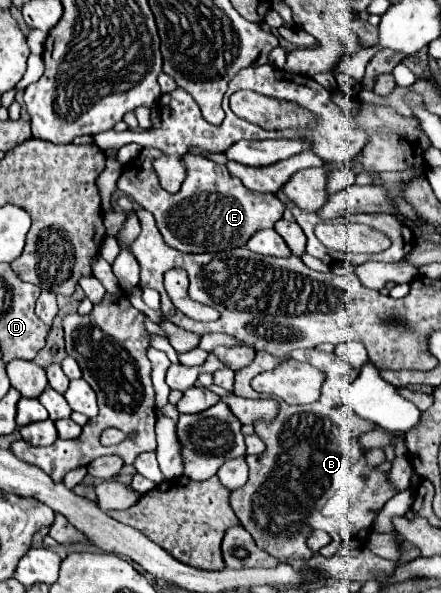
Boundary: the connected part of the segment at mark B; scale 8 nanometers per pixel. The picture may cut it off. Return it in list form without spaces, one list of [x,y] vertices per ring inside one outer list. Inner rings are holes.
[[[296,349],[292,357],[300,363],[314,365],[324,373],[324,385],[322,385],[322,395],[316,403],[312,405],[300,405],[300,407],[288,407],[286,403],[280,403],[280,413],[272,423],[256,423],[254,433],[264,441],[266,449],[260,455],[248,455],[246,463],[250,469],[248,483],[240,489],[236,489],[230,495],[230,505],[234,513],[240,519],[240,525],[254,537],[256,545],[270,553],[272,557],[282,557],[282,559],[302,559],[308,561],[314,553],[308,549],[306,539],[312,531],[326,531],[332,541],[322,547],[322,555],[330,557],[340,551],[342,544],[347,544],[352,548],[363,548],[370,535],[370,525],[376,517],[376,513],[384,507],[384,503],[394,497],[394,489],[390,487],[386,473],[378,473],[372,467],[366,465],[364,461],[364,451],[358,445],[358,435],[368,431],[374,423],[362,421],[350,407],[342,405],[340,401],[340,383],[352,383],[358,377],[358,369],[346,365],[340,361],[334,353],[322,353],[318,349]],[[336,497],[344,497],[349,502],[344,513],[332,505]]]

